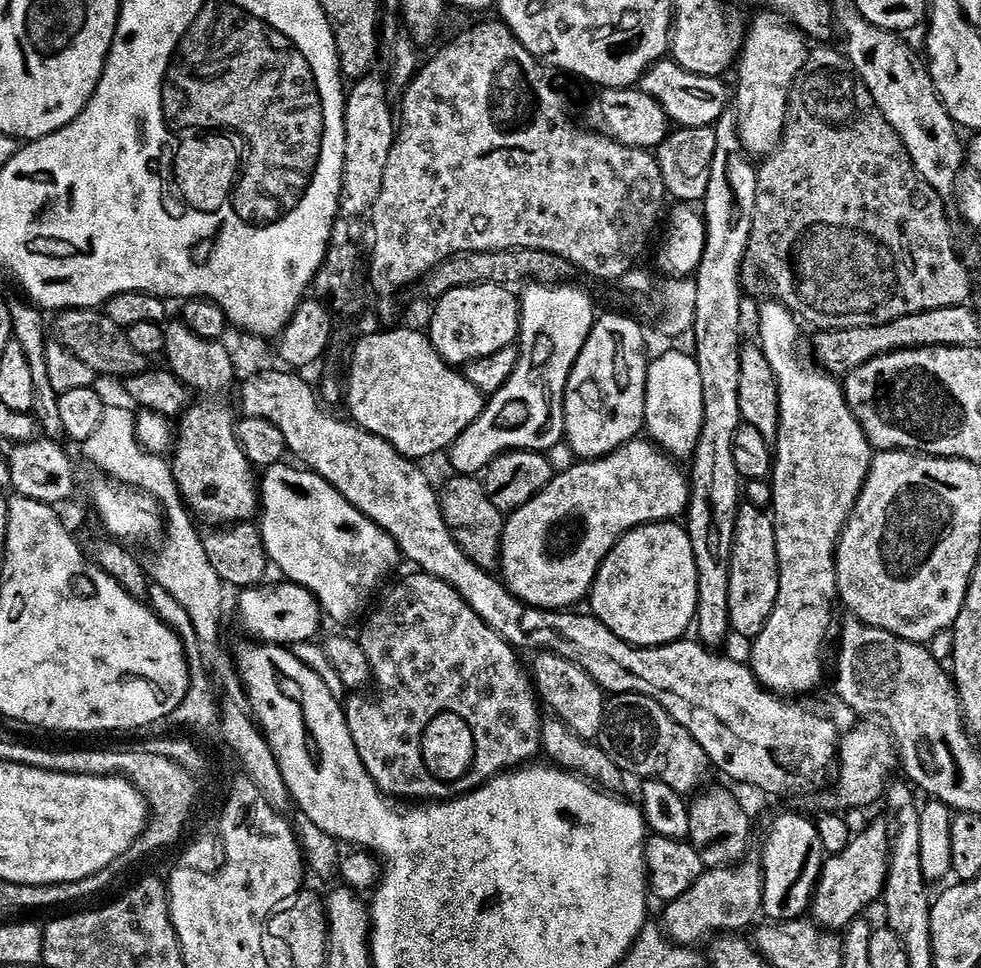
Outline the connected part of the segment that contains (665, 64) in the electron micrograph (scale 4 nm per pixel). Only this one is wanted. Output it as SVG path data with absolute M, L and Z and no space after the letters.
M665 58L645 72L642 87L644 92L650 93L659 102L662 110L666 110L673 125L681 128L710 128L725 115L724 103L730 100L730 88L724 82L719 76L696 74L675 60Z

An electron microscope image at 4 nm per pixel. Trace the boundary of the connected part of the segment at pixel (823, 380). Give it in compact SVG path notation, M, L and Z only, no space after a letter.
M779 302L760 308L758 343L766 354L766 362L776 375L780 387L780 432L774 441L774 463L770 477L772 508L770 515L776 526L776 545L780 562L778 602L762 630L752 641L752 673L770 692L788 698L812 694L824 680L824 639L832 628L832 599L838 596L836 580L836 547L844 527L856 511L860 491L870 470L874 449L858 418L850 410L844 396L844 385L831 372L820 367L811 355L803 352L800 341L802 324L787 306Z

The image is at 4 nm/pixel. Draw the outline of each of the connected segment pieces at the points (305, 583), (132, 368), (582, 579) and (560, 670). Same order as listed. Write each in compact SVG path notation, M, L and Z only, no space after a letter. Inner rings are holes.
M288 462L272 465L262 476L262 513L258 527L269 561L285 572L293 584L308 588L320 601L321 609L332 620L348 624L368 604L372 591L399 566L402 551L388 532L379 528L362 510L358 510L330 482L326 482L317 472L303 466L291 468Z
M65 308L56 320L55 339L66 346L66 350L73 352L90 370L96 372L97 377L121 376L127 378L142 370L146 357L138 354L134 346L130 346L125 328L118 326L103 312L94 308Z
M637 438L631 440L629 444L623 444L618 450L614 450L608 456L603 456L600 460L586 460L576 462L573 468L568 468L564 473L553 475L552 481L545 486L526 506L516 509L504 521L504 545L500 548L499 563L504 564L502 579L507 584L508 589L522 601L535 608L547 608L549 610L572 610L577 607L579 600L589 599L592 583L596 580L598 570L602 566L604 559L610 554L610 550L621 540L627 532L633 528L641 528L644 524L659 524L661 522L676 522L688 511L688 504L692 501L692 485L687 471L679 468L677 457L668 455L659 444L648 438Z
M545 651L536 660L538 668L537 683L543 699L556 710L569 727L575 729L584 740L595 741L596 735L603 733L606 728L606 693L598 682L579 663L569 656ZM605 699L605 700L604 700Z

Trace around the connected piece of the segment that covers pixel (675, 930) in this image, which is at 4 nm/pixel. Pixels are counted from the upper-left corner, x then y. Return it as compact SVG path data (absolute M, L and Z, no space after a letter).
M740 862L735 866L712 866L705 870L698 878L698 882L694 882L694 886L690 886L690 890L686 890L686 894L682 894L667 905L668 910L664 914L664 918L668 922L667 935L681 945L696 946L699 945L699 940L704 940L707 936L736 934L739 933L739 928L750 927L755 922L756 915L761 915L764 906L764 882L761 865L748 863Z

